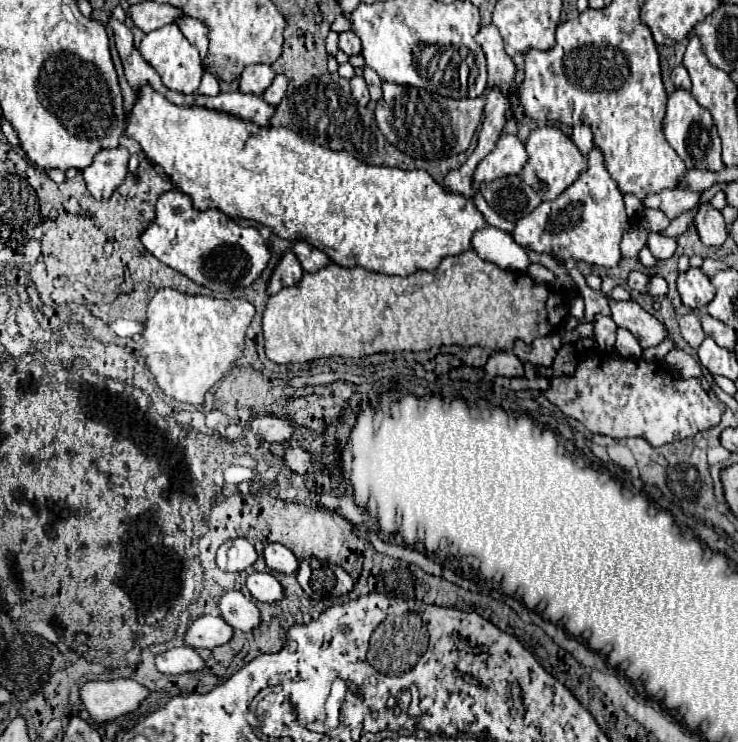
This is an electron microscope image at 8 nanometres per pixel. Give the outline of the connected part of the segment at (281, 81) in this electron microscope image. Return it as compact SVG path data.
M276 75L274 85L270 85L270 89L266 89L266 93L262 95L264 101L270 105L278 105L286 95L286 87L288 87L288 79L284 75Z

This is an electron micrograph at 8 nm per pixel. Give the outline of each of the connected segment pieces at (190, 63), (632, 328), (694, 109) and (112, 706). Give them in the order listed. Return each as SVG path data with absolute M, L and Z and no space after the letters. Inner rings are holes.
M170 23L162 29L156 29L148 35L144 35L142 43L140 43L140 53L142 57L158 71L158 75L162 77L162 83L176 93L184 93L184 95L192 95L198 85L200 79L204 75L204 67L202 67L202 59L198 55L196 45L192 45L180 31L180 27L176 23Z
M610 297L608 305L614 323L628 329L638 339L642 349L656 347L666 337L666 329L662 327L662 323L648 311L644 311L636 301L616 301Z
M676 89L670 97L668 97L668 111L666 117L662 121L662 131L666 141L672 145L672 149L682 157L682 161L686 163L688 169L696 167L696 169L722 169L722 157L720 157L720 137L716 133L712 115L708 109L700 107L698 101L692 97L690 91L684 89Z
M132 679L88 681L80 687L80 699L96 723L112 721L134 711L146 695L148 689Z

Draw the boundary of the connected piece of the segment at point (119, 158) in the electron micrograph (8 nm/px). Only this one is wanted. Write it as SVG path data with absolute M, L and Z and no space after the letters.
M120 145L114 149L100 149L96 153L94 163L82 171L86 187L94 199L108 199L116 187L122 185L128 173L128 157L128 149Z

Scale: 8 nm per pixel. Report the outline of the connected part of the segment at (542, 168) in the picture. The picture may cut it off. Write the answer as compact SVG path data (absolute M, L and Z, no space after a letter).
M542 125L542 127L534 129L526 141L526 151L528 151L530 159L524 165L524 169L520 171L520 177L542 197L542 201L556 199L588 167L588 157L582 155L578 151L578 147L558 127L552 127L552 125Z

